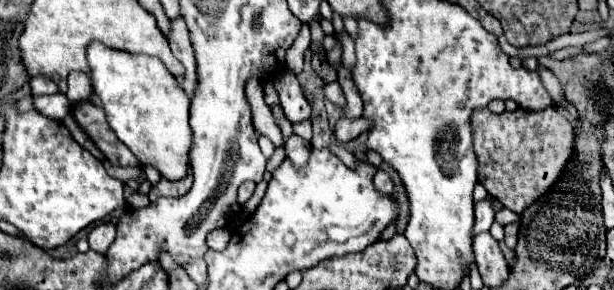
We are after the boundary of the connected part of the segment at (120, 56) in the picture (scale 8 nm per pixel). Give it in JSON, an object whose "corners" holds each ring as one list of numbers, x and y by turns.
{"corners":[[101,42,87,48,95,94,101,98,115,136,135,154,141,166,153,166,165,180,181,180,189,170,193,134,189,128,189,98,165,64,147,54,111,50]]}

